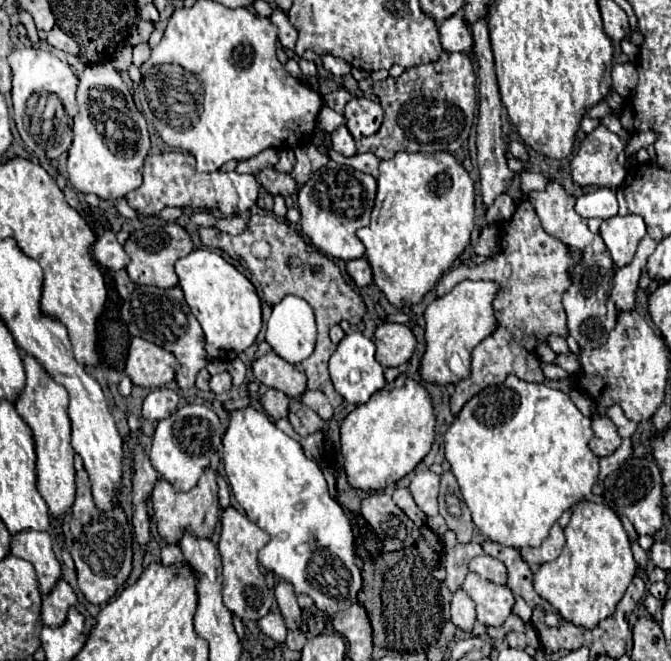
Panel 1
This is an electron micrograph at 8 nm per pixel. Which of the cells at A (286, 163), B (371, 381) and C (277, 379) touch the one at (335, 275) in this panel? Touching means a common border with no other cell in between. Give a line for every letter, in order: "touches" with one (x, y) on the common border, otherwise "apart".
A: apart
B: touches (331, 380)
C: touches (302, 372)

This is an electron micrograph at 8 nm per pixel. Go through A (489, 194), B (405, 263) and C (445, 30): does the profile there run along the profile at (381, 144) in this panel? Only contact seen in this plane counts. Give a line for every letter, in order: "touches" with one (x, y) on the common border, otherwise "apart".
A: touches (476, 87)
B: touches (418, 152)
C: touches (455, 52)

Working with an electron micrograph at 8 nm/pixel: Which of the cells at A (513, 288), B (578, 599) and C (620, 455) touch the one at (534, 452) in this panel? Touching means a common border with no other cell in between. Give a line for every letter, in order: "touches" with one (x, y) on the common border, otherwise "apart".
A: touches (496, 384)
B: touches (578, 502)
C: touches (598, 470)

